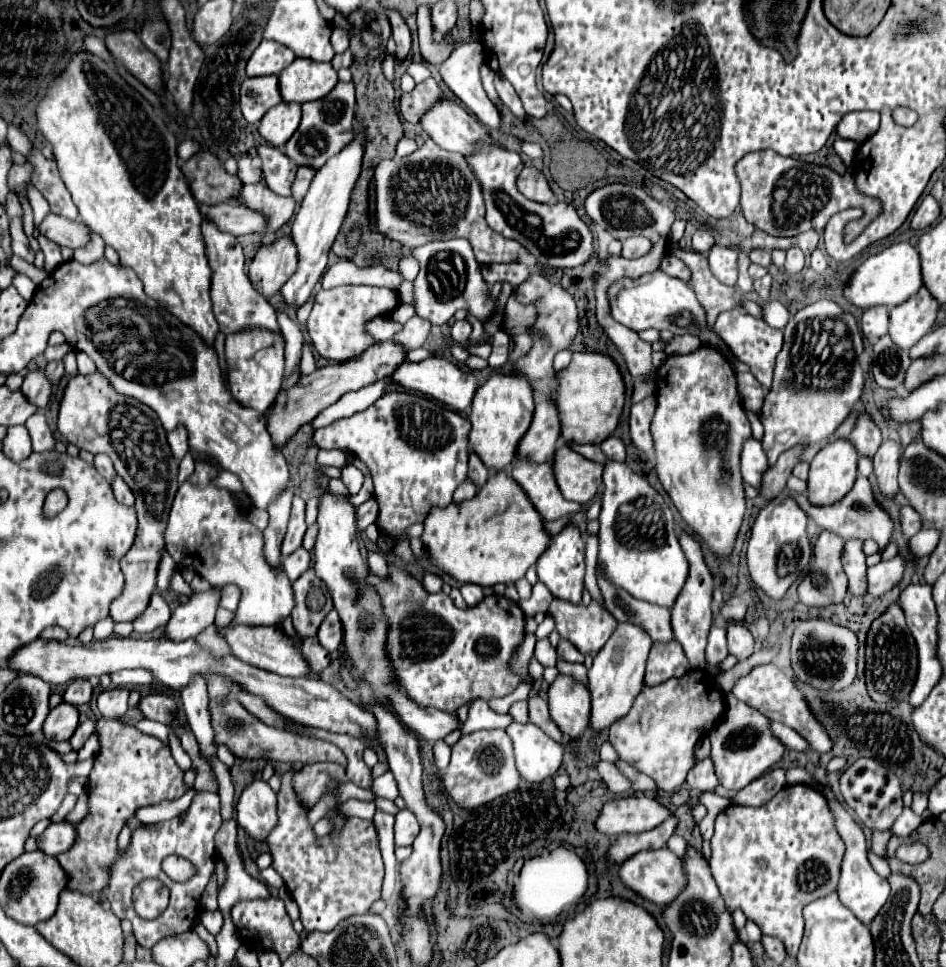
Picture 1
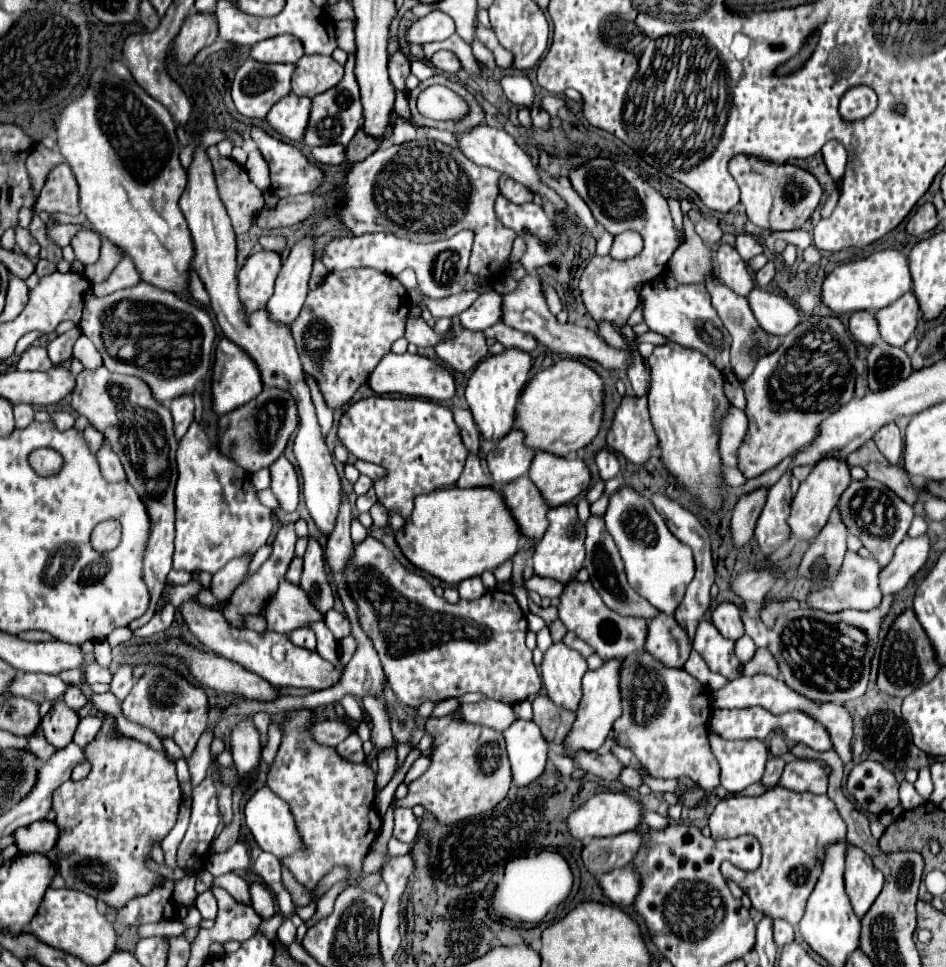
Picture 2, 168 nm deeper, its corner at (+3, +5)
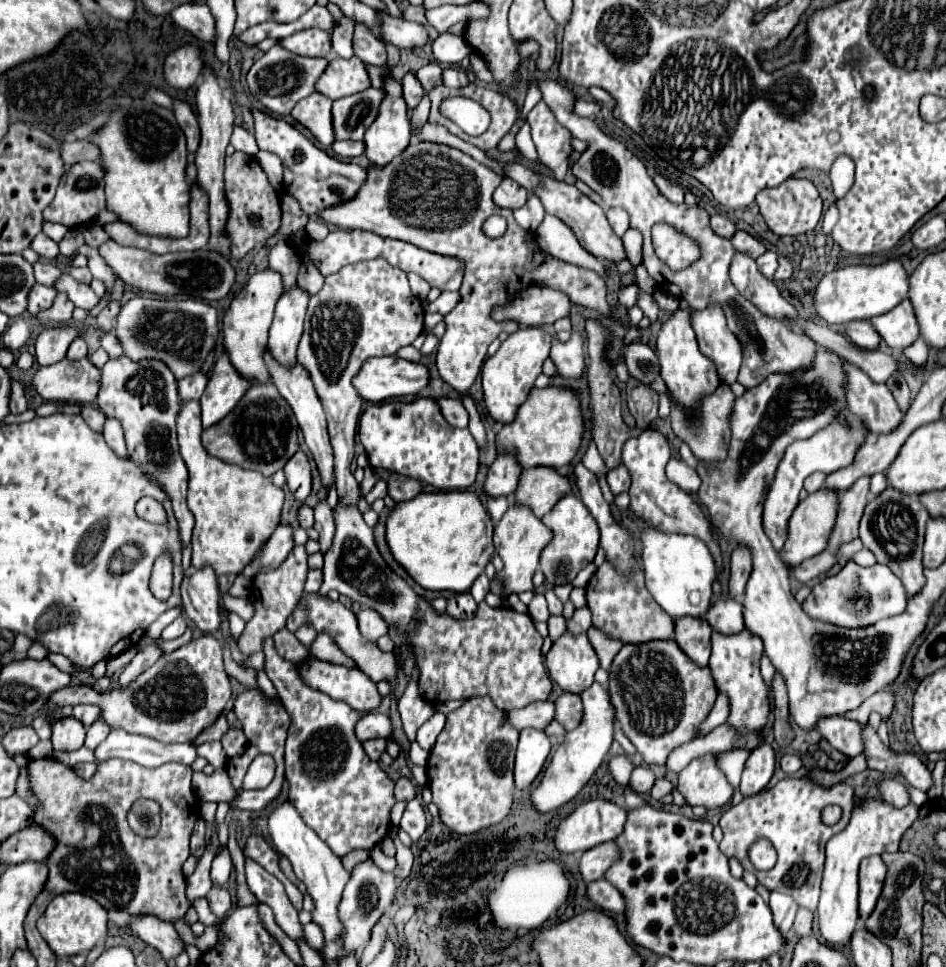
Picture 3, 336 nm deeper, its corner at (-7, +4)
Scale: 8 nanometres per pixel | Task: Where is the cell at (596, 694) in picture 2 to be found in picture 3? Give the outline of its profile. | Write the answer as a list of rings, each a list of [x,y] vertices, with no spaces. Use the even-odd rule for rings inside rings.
[[[594,683],[592,687],[584,689],[584,693],[580,693],[580,697],[584,703],[582,723],[574,731],[566,733],[564,743],[556,749],[538,787],[530,795],[530,801],[538,813],[550,813],[550,811],[566,805],[570,799],[574,799],[580,793],[580,789],[588,783],[588,779],[596,773],[602,759],[610,751],[616,721],[614,721],[614,709],[610,705],[606,687],[602,687],[600,683]]]

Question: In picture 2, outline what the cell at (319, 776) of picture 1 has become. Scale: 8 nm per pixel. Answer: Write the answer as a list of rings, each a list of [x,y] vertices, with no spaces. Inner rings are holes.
[[[352,732],[344,742],[340,742],[340,744],[336,746],[336,752],[338,752],[344,760],[354,762],[354,764],[364,762],[364,758],[366,758],[364,752],[362,752],[362,740],[358,738],[356,732]]]

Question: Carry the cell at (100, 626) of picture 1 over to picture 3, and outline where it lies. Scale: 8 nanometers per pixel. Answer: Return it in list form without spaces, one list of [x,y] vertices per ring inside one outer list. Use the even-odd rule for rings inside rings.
[[[112,729],[110,735],[96,747],[94,753],[96,753],[96,761],[120,757],[120,759],[130,759],[144,767],[158,767],[168,761],[192,765],[198,757],[194,745],[186,745],[186,743],[164,745],[142,735],[130,735],[122,729]]]

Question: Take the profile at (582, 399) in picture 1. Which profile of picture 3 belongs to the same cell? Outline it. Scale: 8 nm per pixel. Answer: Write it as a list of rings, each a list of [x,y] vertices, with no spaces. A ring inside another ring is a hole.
[[[544,387],[532,389],[528,399],[518,407],[514,417],[516,421],[504,425],[496,435],[496,453],[510,453],[516,457],[520,467],[552,467],[560,469],[566,467],[580,447],[580,433],[582,433],[582,413],[580,413],[580,399],[574,391],[560,389],[560,387]]]

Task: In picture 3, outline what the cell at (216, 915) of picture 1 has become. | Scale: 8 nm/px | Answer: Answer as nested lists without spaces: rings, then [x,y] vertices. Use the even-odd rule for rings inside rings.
[[[212,887],[206,895],[208,903],[210,903],[210,909],[214,915],[222,917],[230,907],[232,907],[232,897],[230,893],[224,889],[224,887]]]

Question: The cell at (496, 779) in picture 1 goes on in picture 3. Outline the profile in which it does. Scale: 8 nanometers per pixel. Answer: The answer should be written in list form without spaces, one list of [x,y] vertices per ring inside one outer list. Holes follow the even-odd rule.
[[[470,697],[462,703],[460,709],[446,715],[446,727],[438,735],[436,745],[430,751],[426,773],[428,785],[434,795],[434,803],[440,809],[440,819],[456,833],[474,833],[486,829],[490,825],[500,823],[510,807],[514,793],[514,753],[518,745],[518,729],[512,729],[510,721],[506,721],[506,711],[498,709],[490,697]]]

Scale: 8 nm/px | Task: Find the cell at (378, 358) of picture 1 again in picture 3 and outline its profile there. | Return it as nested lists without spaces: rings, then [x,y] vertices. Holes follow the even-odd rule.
[[[254,383],[222,421],[204,429],[202,443],[214,457],[270,477],[298,451],[298,421],[274,385]]]

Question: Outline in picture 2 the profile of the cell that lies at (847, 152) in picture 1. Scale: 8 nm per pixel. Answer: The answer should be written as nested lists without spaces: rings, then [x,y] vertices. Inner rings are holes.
[[[830,140],[822,148],[822,156],[824,156],[830,176],[836,182],[840,182],[844,176],[844,166],[846,166],[846,148],[838,140]]]

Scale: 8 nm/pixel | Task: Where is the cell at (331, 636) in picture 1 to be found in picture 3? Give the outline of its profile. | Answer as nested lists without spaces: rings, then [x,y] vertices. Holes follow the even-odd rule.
[[[362,609],[356,615],[358,615],[360,633],[364,639],[376,641],[382,635],[390,633],[390,625],[386,625],[386,621],[382,621],[382,617],[378,617],[378,613],[374,613],[374,609]]]

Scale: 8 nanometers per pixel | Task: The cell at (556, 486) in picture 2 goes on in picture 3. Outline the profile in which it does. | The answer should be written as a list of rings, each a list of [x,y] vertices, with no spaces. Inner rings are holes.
[[[532,467],[520,473],[518,489],[514,491],[514,503],[530,507],[532,513],[540,519],[566,493],[570,493],[570,481],[558,475],[556,469]]]

